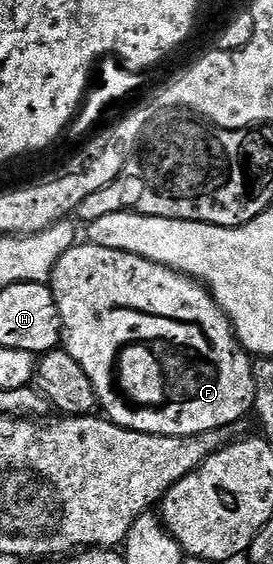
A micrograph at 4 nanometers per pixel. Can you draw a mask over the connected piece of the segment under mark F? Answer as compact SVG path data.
M76 242L58 258L56 265L53 266L50 287L60 315L63 347L72 355L74 362L78 362L82 370L86 370L86 378L90 378L94 386L102 412L104 408L103 415L119 428L155 436L200 436L204 432L213 432L215 428L236 424L253 411L256 403L256 374L253 357L245 352L240 341L236 339L236 331L232 329L227 314L220 309L216 299L200 281L193 280L183 272L176 272L173 268L167 268L154 263L153 260L147 260L129 252L87 242Z

